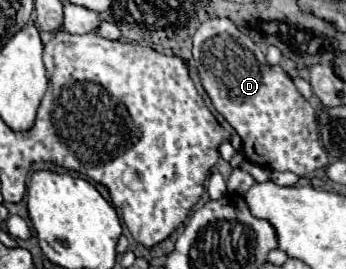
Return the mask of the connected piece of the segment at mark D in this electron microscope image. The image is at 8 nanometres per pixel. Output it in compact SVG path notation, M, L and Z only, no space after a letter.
M228 18L206 20L194 34L194 64L216 110L242 138L244 158L266 170L290 170L306 176L328 164L320 146L316 112L280 66L270 66L262 50L242 36Z

